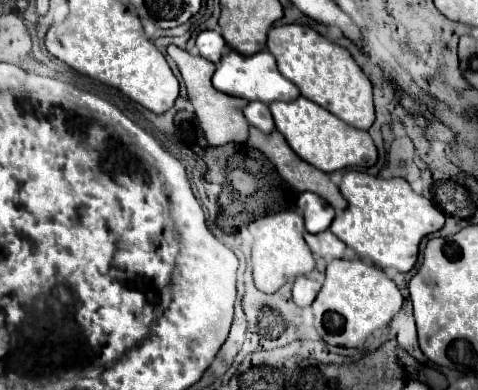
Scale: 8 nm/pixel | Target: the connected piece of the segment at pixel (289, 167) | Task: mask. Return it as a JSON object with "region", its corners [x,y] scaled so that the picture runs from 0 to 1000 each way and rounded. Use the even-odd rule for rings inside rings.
{"region":[[[523,326],[523,351],[519,351],[515,372],[527,377],[527,382],[548,387],[548,392],[569,413],[569,423],[582,433],[582,444],[590,449],[590,459],[594,459],[611,485],[619,485],[623,495],[653,490],[653,495],[669,500],[674,510],[682,510],[682,515],[686,515],[703,541],[715,541],[715,536],[724,531],[724,510],[711,500],[707,479],[686,459],[686,449],[682,449],[678,438],[653,428],[649,418],[636,418],[636,408],[628,408],[628,403],[607,382],[607,372],[598,367],[598,356],[594,356],[594,346],[590,346],[586,336],[569,336],[569,341],[556,346],[556,341],[540,336],[536,326]]]}

